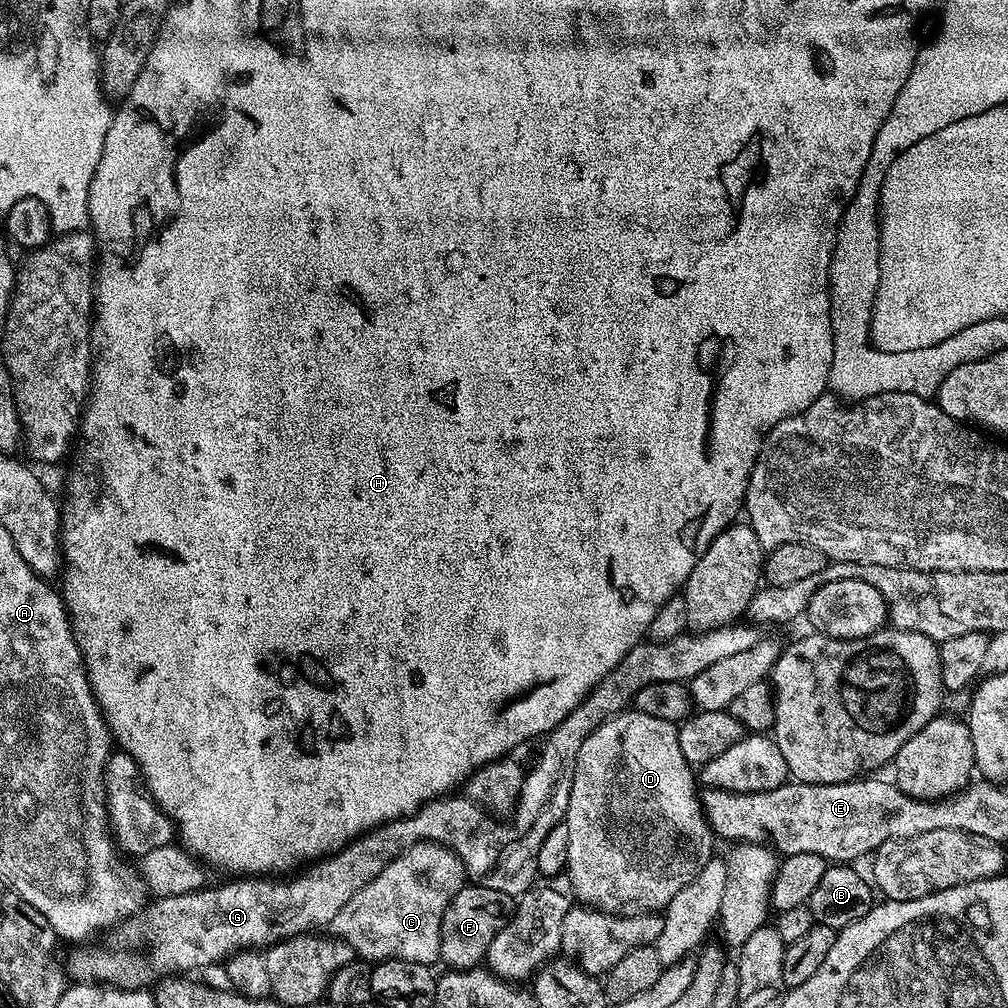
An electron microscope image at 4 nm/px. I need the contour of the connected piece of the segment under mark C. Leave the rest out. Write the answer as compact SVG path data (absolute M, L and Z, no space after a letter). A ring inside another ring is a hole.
M414 844L389 860L371 882L334 914L331 935L350 945L357 957L368 962L409 960L435 965L440 960L440 923L444 911L466 887L464 878L465 865L447 844Z

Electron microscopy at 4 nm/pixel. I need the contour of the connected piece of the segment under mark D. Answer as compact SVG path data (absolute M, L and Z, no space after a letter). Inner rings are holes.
M619 712L602 722L602 726L582 742L574 766L574 786L570 790L566 817L570 834L566 875L572 882L577 901L613 914L660 912L682 886L700 873L703 864L713 859L714 833L698 803L698 776L692 772L695 772L693 765L688 764L682 746L678 746L677 725L645 712Z

